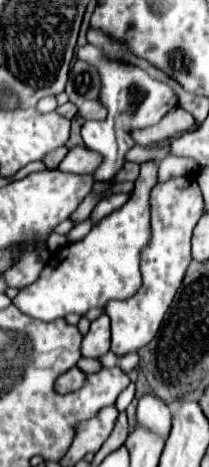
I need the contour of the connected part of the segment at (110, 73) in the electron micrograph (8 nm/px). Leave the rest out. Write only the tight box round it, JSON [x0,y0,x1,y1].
[77,44,176,150]

